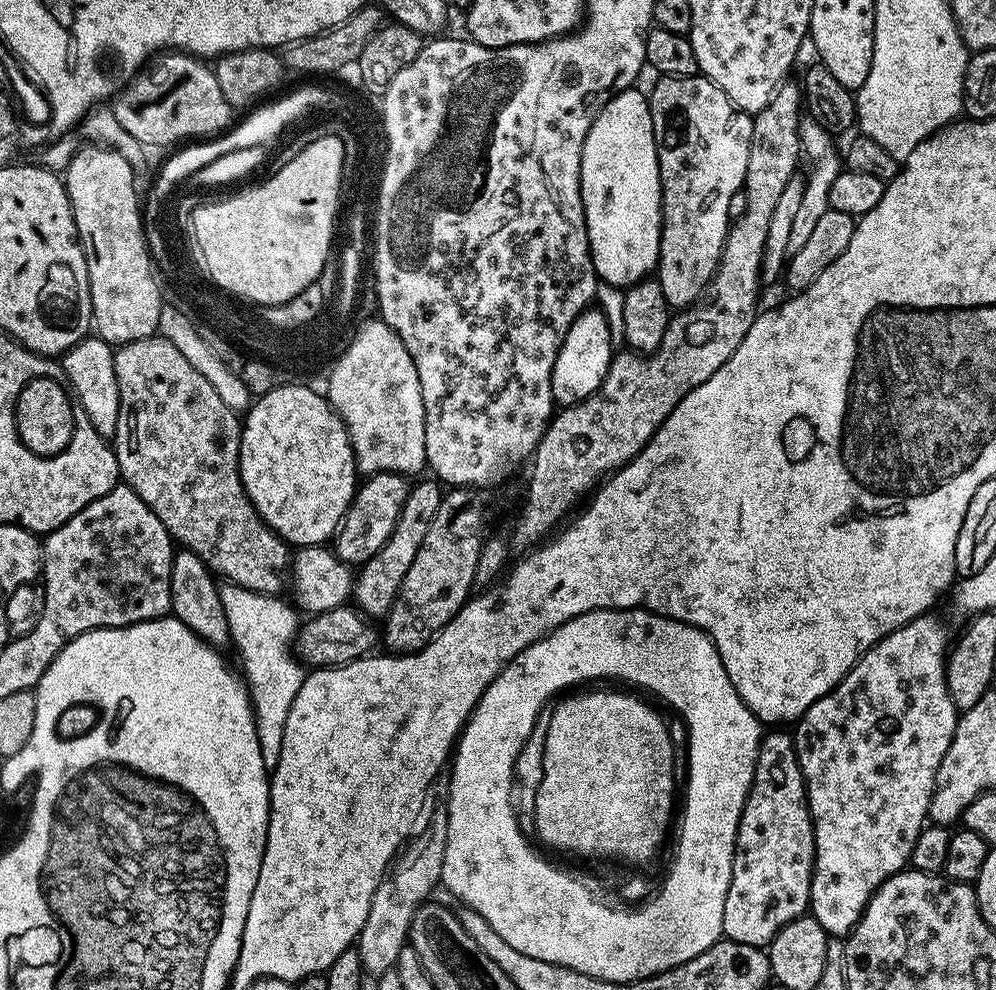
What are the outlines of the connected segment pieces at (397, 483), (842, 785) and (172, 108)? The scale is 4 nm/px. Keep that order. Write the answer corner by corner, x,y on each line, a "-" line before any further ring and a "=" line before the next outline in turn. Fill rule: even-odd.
379,472
376,476
367,477
357,487
356,497
350,502
350,506
346,510
346,514
342,518
342,522
334,537
334,551
343,564
349,566
365,564
370,558
374,558
374,554
378,554
378,550
382,550
382,546
386,546
390,534
394,534
396,524
400,521
402,506
406,506
409,487
409,477
400,476
397,472
=
932,614
914,618
906,626
886,634
886,638
882,638
869,652
865,652
862,659
841,678
840,683
831,688
822,698
818,698
818,702
811,704
795,725
795,728
797,727
796,732
794,731
796,757
808,789
808,809
812,815
812,829
816,839
816,860
812,864
810,914
820,923
822,930
828,932
829,937
847,937
848,933
856,927
870,898
879,890
882,882
886,882
911,861
914,842
920,831
926,827
928,807
932,801
932,793
936,791
938,766
954,738
958,719
958,709
948,693
946,670
944,669
949,651
950,636
948,640
947,630
932,617
=
179,50
153,56
111,101
110,111
122,122
122,130
142,146
179,145
189,138
212,138
223,133
233,123
234,110
222,95
215,71
204,64
203,59

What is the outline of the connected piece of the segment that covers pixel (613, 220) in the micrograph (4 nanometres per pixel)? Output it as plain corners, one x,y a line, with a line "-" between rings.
633,86
617,92
594,118
582,146
580,167
580,193
594,270
603,283
621,290
645,279
660,263
660,167
648,97
638,89

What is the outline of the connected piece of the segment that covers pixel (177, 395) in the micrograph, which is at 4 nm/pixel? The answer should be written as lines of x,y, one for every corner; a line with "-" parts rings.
159,334
147,336
138,342
119,345
114,351
114,378
118,378
118,426
114,437
114,451
120,467
120,480
128,484
130,490
134,490
134,494
138,494
138,498
142,498
142,502
146,502
146,506
154,510
154,514
158,514
158,522
166,526
173,541
198,554
198,558
202,558
202,562
206,562
206,566
217,577
223,578
229,584
237,584
246,590
254,590
267,596
283,593
282,590
284,588
285,591
286,581
290,576
290,545
261,518
242,486
240,477
241,417
232,412
230,406
222,402
222,398
218,398
214,386
210,386
210,382
206,382
206,378
202,378
202,374
198,374
198,370
194,370
190,362
186,362
183,354
175,348
174,342
170,342
165,336

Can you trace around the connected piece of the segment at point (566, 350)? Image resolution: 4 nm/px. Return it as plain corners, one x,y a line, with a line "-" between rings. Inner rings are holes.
589,307
568,327
552,371
552,399
560,408
569,408
590,398
602,386
614,355
614,341
599,307

